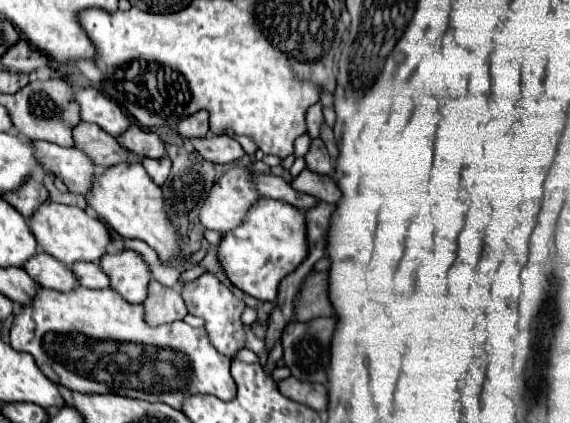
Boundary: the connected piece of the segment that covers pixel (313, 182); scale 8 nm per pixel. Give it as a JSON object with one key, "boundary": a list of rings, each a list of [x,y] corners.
{"boundary":[[[303,170],[297,178],[293,178],[291,186],[297,192],[309,194],[309,196],[329,202],[329,204],[335,204],[341,198],[341,192],[331,176],[321,176],[317,172],[309,172],[309,170]]]}

